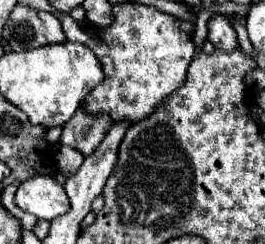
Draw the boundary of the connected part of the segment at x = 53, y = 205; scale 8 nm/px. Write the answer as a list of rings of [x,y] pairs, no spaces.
[[[34,175],[32,179],[24,181],[16,191],[16,205],[38,219],[52,221],[58,215],[68,213],[70,199],[64,187],[54,177]]]

